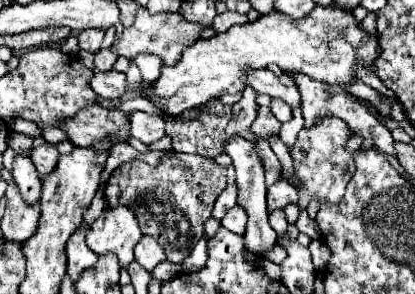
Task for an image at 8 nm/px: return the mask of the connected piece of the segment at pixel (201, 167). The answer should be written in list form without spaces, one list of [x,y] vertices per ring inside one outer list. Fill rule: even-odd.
[[[177,153],[173,157],[163,157],[161,163],[151,171],[145,173],[145,168],[150,167],[145,161],[129,161],[119,166],[105,184],[105,197],[109,207],[127,205],[145,235],[151,235],[163,247],[167,259],[171,263],[183,263],[189,255],[191,247],[203,235],[203,221],[211,217],[217,191],[203,191],[209,185],[221,185],[221,191],[227,187],[225,167],[219,167],[213,159],[201,155],[187,155]],[[173,185],[173,191],[169,189]],[[213,193],[213,195],[211,195]]]

